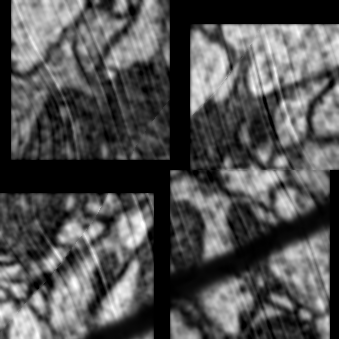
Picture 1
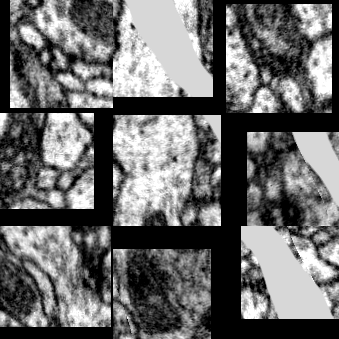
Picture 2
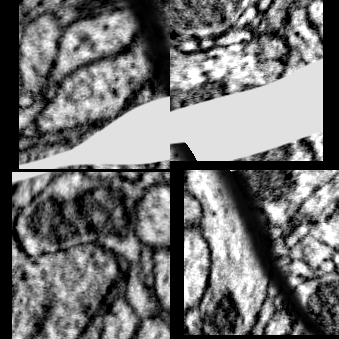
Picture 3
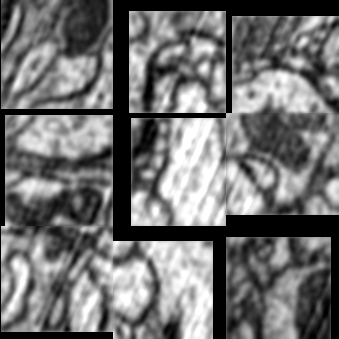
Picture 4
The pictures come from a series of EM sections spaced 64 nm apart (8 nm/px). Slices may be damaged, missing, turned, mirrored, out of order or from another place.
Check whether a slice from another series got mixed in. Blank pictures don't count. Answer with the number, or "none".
1

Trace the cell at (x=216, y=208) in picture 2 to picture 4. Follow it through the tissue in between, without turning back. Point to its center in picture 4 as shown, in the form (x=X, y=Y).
(x=143, y=220)

